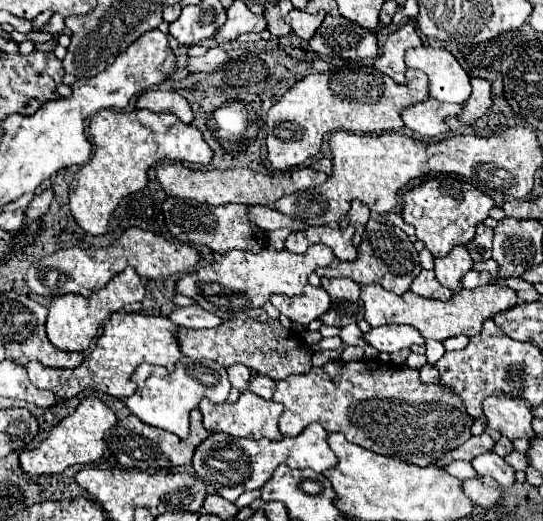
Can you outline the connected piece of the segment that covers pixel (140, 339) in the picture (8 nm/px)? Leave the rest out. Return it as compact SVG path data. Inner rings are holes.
M112 314L104 322L104 332L98 338L92 354L72 370L66 368L46 368L38 362L28 362L28 378L36 388L46 388L56 394L60 400L68 400L82 390L98 390L116 398L128 398L136 392L136 384L132 382L134 370L142 362L158 364L168 370L174 370L176 362L182 358L180 342L178 342L178 326L164 316L144 316L144 314Z

